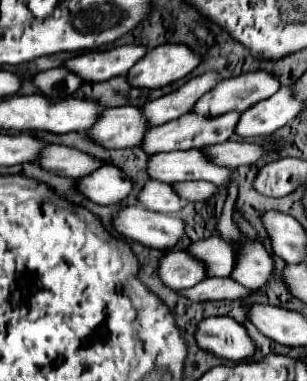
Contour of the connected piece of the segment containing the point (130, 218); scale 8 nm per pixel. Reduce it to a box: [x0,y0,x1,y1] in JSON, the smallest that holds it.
[114,206,186,250]

